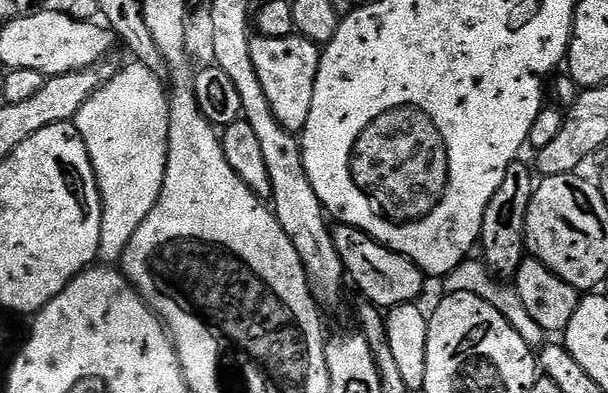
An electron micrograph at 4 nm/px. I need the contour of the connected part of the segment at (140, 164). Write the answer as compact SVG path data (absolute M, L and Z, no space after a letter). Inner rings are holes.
M130 63L107 84L100 85L95 95L91 95L91 99L79 107L75 124L87 147L93 173L97 176L97 189L101 193L101 230L97 255L102 262L117 263L125 253L127 243L131 243L135 231L139 231L139 223L151 215L163 191L169 150L169 98L166 86L162 78L155 76L147 67Z

